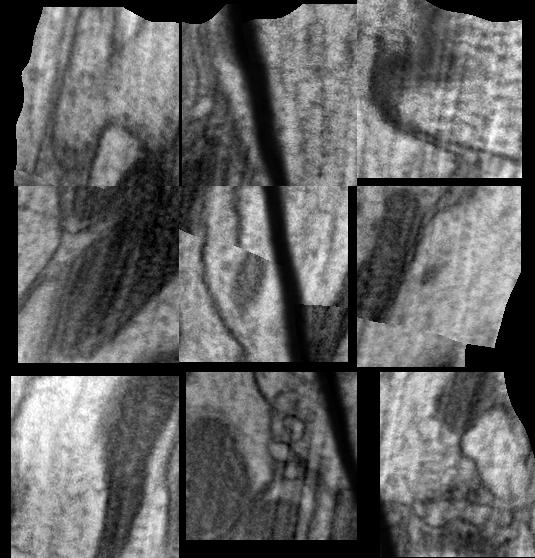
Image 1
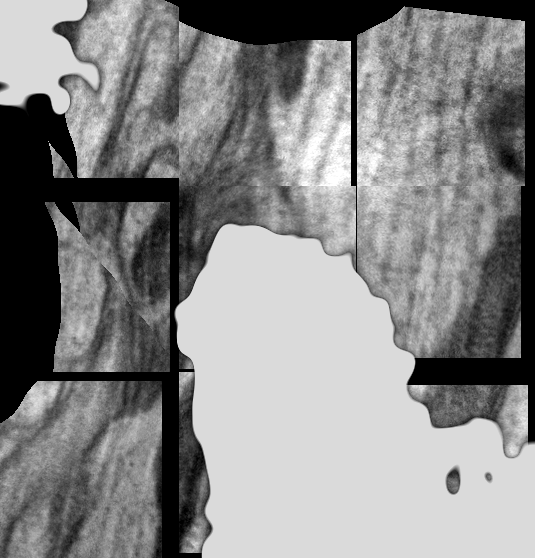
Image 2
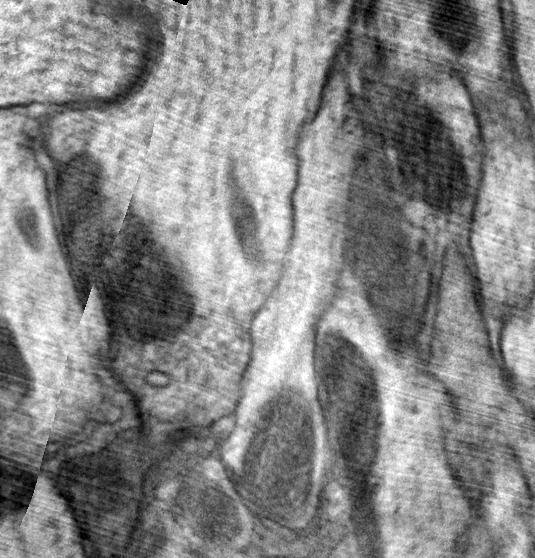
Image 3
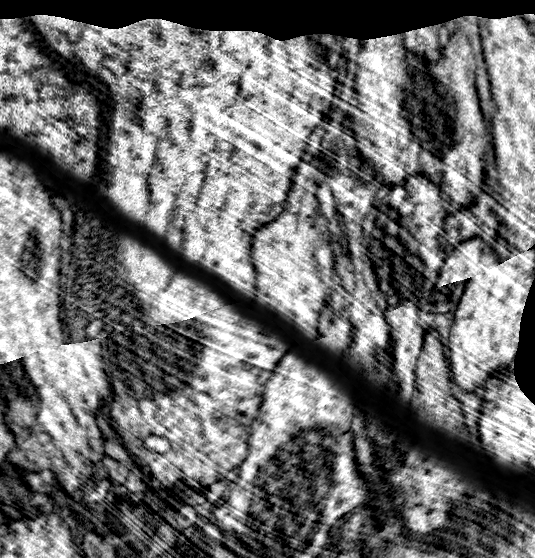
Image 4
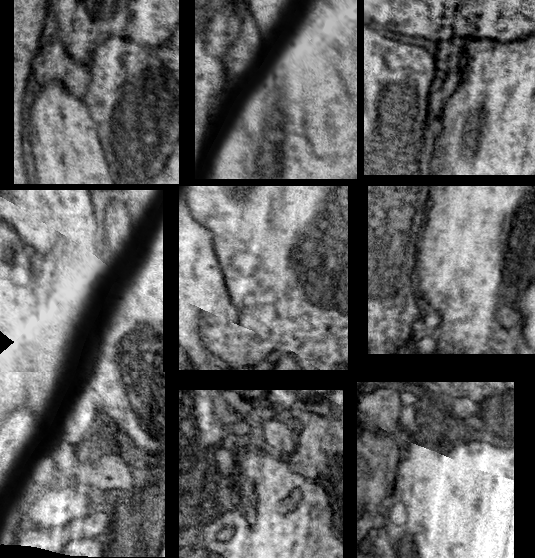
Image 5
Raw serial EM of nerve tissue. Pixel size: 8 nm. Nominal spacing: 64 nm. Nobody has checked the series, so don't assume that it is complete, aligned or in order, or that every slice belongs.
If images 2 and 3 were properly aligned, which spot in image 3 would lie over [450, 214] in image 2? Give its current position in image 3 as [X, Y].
[166, 131]

